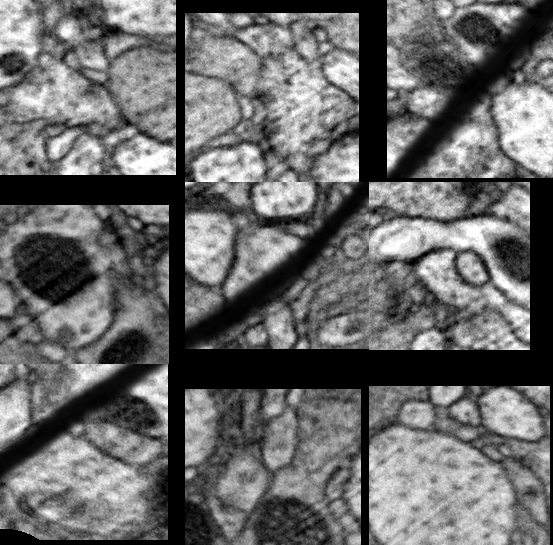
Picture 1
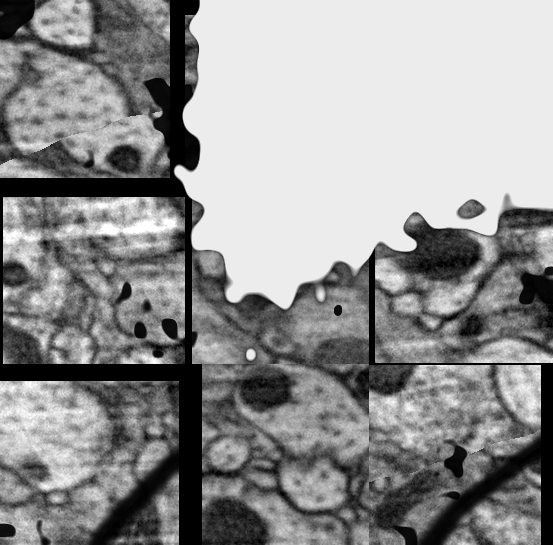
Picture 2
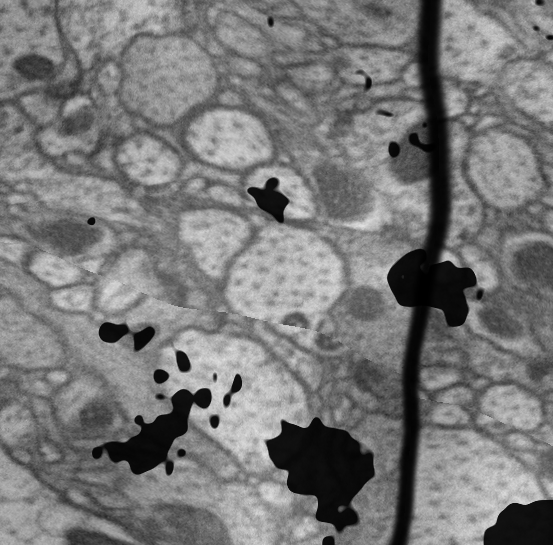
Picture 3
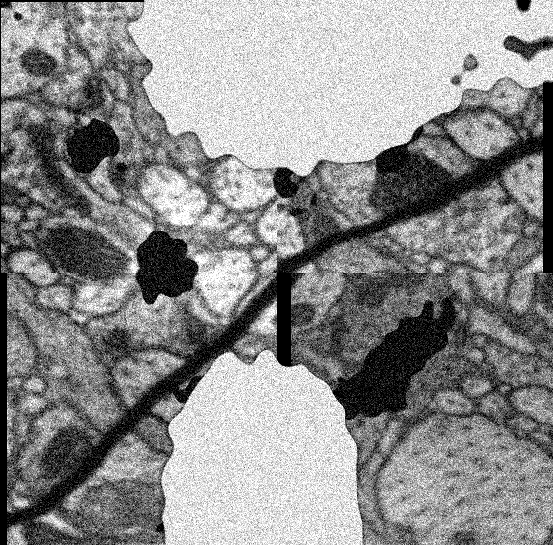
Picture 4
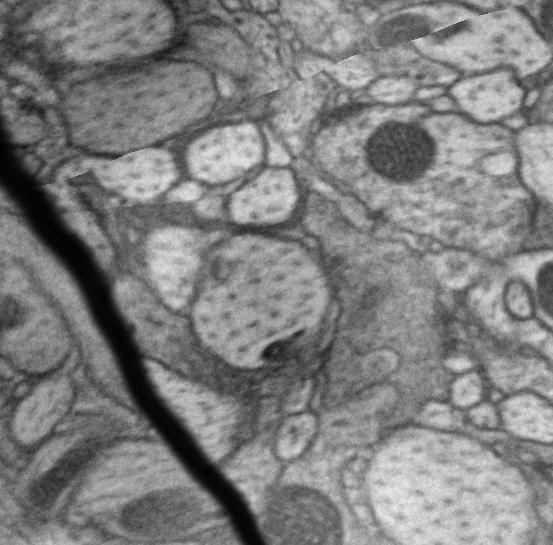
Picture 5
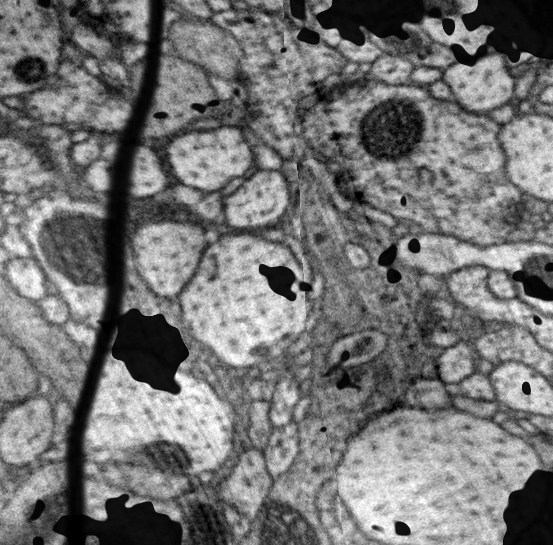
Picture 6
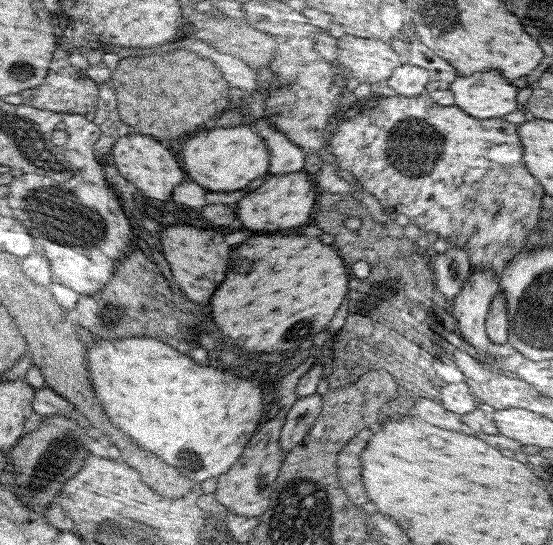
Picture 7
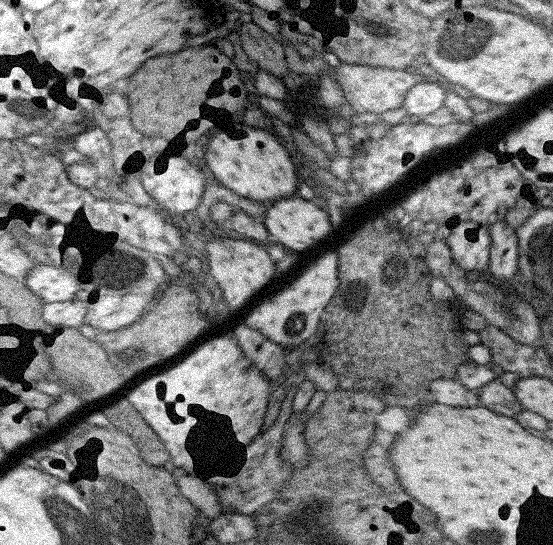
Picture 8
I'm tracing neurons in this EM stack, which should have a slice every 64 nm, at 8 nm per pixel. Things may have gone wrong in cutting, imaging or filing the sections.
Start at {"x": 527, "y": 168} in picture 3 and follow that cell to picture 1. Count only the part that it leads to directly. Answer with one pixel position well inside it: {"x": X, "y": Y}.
{"x": 535, "y": 130}

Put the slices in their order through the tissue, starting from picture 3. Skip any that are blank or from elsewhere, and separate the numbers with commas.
3, 8, 4, 2, 7, 5, 6, 1

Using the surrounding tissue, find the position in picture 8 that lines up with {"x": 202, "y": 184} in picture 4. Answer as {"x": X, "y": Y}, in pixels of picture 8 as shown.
{"x": 196, "y": 159}

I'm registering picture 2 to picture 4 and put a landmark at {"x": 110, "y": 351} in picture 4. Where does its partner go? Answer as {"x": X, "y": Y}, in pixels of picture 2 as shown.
{"x": 462, "y": 350}

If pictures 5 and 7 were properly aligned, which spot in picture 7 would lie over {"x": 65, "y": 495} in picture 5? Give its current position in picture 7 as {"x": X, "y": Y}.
{"x": 48, "y": 499}

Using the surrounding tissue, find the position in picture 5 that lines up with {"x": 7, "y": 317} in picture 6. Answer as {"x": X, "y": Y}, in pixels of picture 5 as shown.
{"x": 36, "y": 270}

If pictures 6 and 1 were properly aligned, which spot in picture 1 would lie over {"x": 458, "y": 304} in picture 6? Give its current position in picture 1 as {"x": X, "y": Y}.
{"x": 429, "y": 288}

